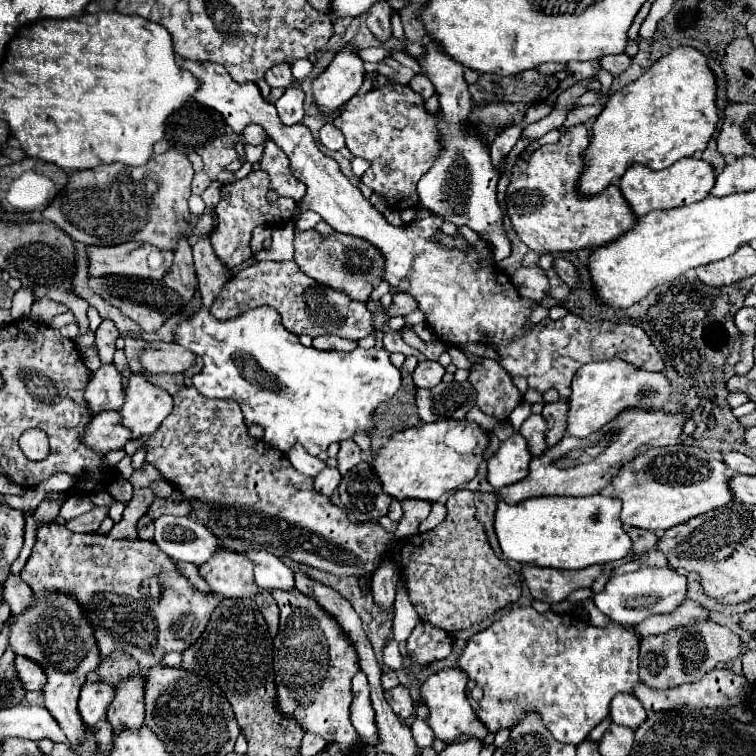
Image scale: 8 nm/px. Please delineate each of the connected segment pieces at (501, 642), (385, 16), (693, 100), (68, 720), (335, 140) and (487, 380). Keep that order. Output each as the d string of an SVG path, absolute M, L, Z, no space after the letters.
M514 607L498 621L494 621L488 629L472 635L464 651L458 653L454 667L466 671L468 679L484 691L476 715L486 725L488 733L512 729L524 719L528 711L532 711L540 715L544 727L556 741L580 745L586 739L588 731L608 717L610 701L614 695L634 693L634 687L640 683L638 647L638 637L628 629L616 625L596 627L590 621L578 621L566 613L538 613L532 607Z
M378 1L374 7L370 7L368 11L368 19L366 25L372 31L372 35L378 41L388 41L392 37L392 27L390 27L390 15L392 9L386 1Z
M692 47L672 51L658 59L642 77L610 95L592 125L590 143L582 153L586 165L578 177L578 193L582 197L602 193L636 163L660 171L682 157L702 153L716 123L716 83L706 57Z
M66 593L34 595L32 607L26 607L20 615L12 615L8 645L16 655L24 655L42 667L46 675L42 687L44 707L54 719L58 719L58 725L70 735L70 739L78 739L84 731L84 725L78 719L78 691L86 681L86 673L100 663L100 651L94 639L94 629L76 597Z
M326 123L320 133L318 133L318 141L330 149L330 151L340 151L344 147L344 135L338 127L334 127L332 123Z
M492 359L474 364L468 381L477 391L476 407L500 421L508 421L512 407L516 407L522 399L522 393L514 387L510 375Z

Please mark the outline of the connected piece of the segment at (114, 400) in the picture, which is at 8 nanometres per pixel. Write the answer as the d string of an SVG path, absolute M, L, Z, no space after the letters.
M100 365L86 385L84 401L90 415L98 415L106 409L120 409L124 403L124 389L120 373L114 365Z

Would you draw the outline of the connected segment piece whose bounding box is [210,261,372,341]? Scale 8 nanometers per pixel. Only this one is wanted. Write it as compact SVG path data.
M260 261L252 263L250 267L240 269L220 291L214 299L210 311L218 319L232 319L248 309L258 305L274 307L280 317L282 325L294 335L338 335L344 339L358 341L372 331L372 313L368 311L366 303L358 303L350 299L346 293L326 287L308 275L304 275L294 261Z

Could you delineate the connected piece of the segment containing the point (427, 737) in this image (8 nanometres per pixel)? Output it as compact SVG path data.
M416 719L416 721L412 723L410 729L412 729L412 737L414 737L414 741L416 741L416 745L418 745L420 749L432 745L432 741L434 741L434 733L432 733L432 729L428 727L426 721Z

